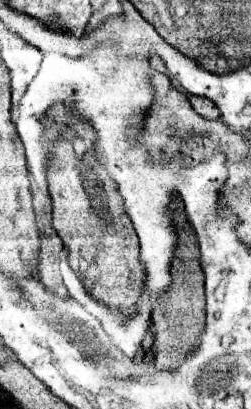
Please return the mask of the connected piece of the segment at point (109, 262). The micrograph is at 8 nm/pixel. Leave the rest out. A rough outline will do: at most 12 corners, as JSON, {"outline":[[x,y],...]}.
{"outline":[[93,130],[53,148],[53,228],[87,294],[135,316],[147,270]]}

